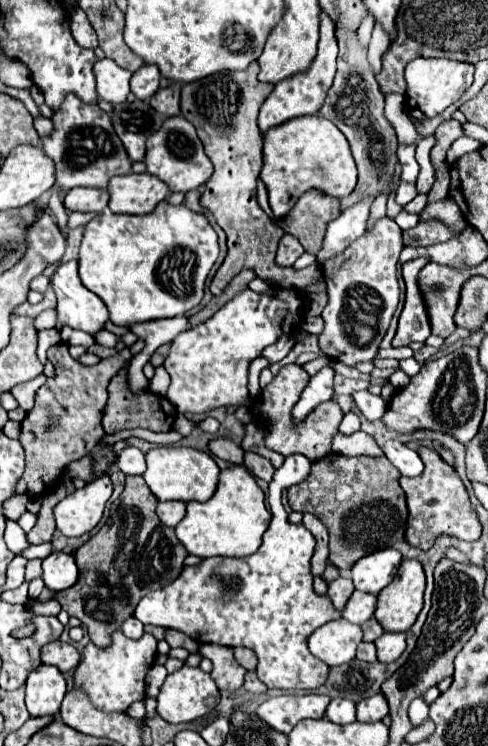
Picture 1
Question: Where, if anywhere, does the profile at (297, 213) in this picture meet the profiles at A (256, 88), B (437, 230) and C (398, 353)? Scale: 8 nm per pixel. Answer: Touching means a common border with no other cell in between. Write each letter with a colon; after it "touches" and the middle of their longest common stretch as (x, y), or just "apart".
A: touches (279, 227)
B: apart
C: apart

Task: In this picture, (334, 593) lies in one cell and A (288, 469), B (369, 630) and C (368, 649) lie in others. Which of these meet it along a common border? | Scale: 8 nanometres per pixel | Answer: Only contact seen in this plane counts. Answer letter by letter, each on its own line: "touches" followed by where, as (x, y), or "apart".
A: touches (332, 604)
B: apart
C: apart

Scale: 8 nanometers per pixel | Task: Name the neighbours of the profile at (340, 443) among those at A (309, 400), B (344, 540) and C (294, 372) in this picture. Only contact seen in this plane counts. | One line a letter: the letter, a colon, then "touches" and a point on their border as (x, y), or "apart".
A: apart
B: touches (356, 455)
C: touches (331, 442)

